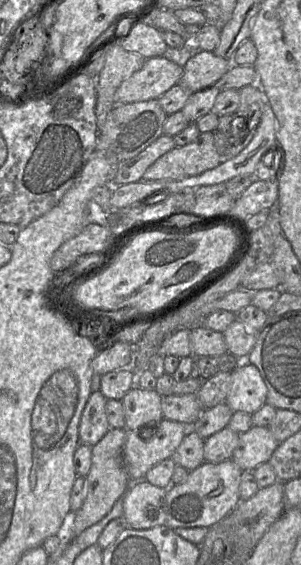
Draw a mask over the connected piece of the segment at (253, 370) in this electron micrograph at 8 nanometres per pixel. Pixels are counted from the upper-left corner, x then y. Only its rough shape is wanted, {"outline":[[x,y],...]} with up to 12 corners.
{"outline":[[241,361],[231,372],[226,403],[254,414],[268,388],[256,366]]}

